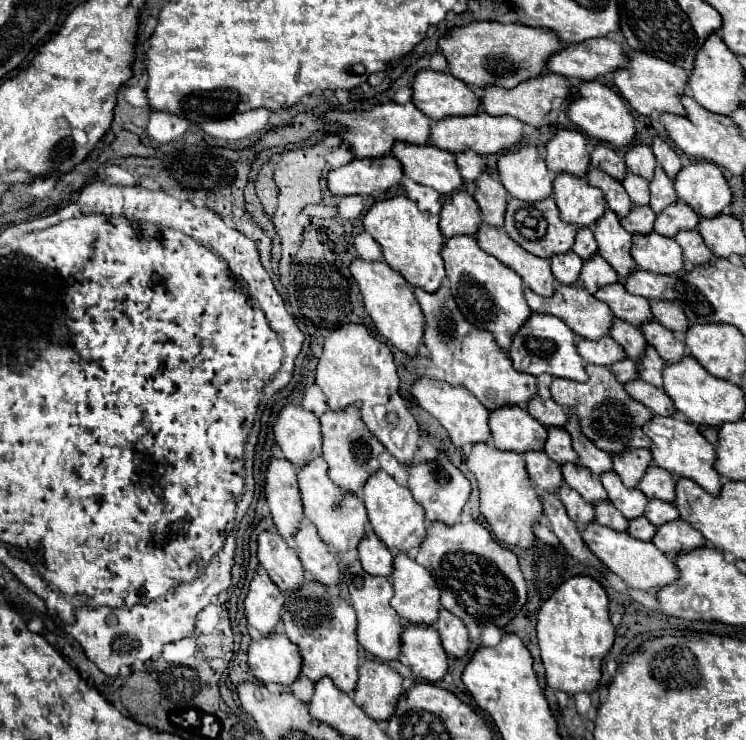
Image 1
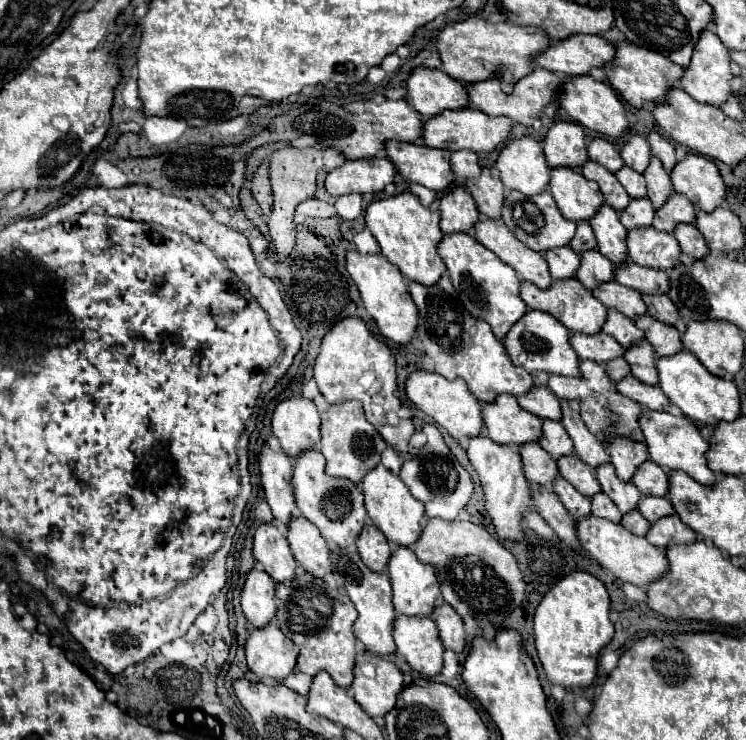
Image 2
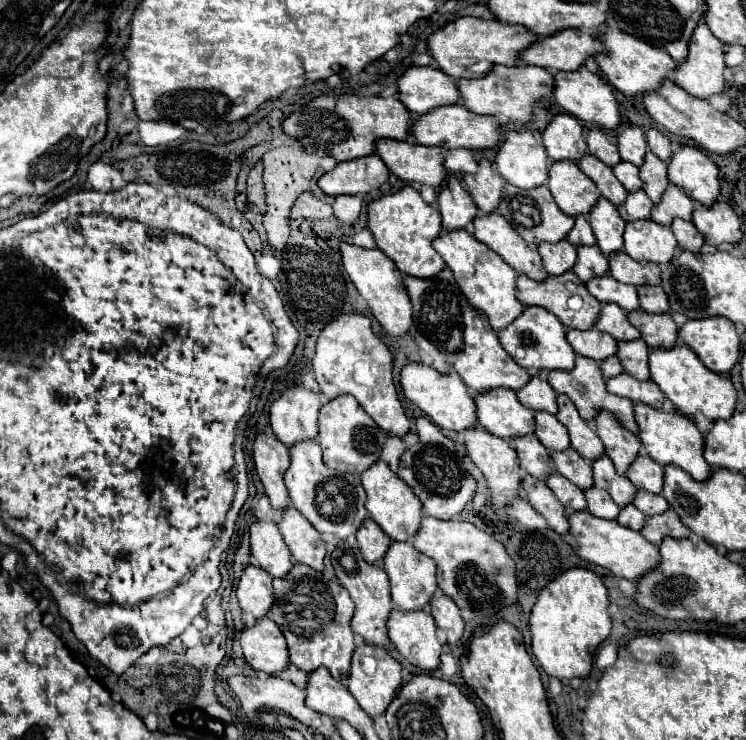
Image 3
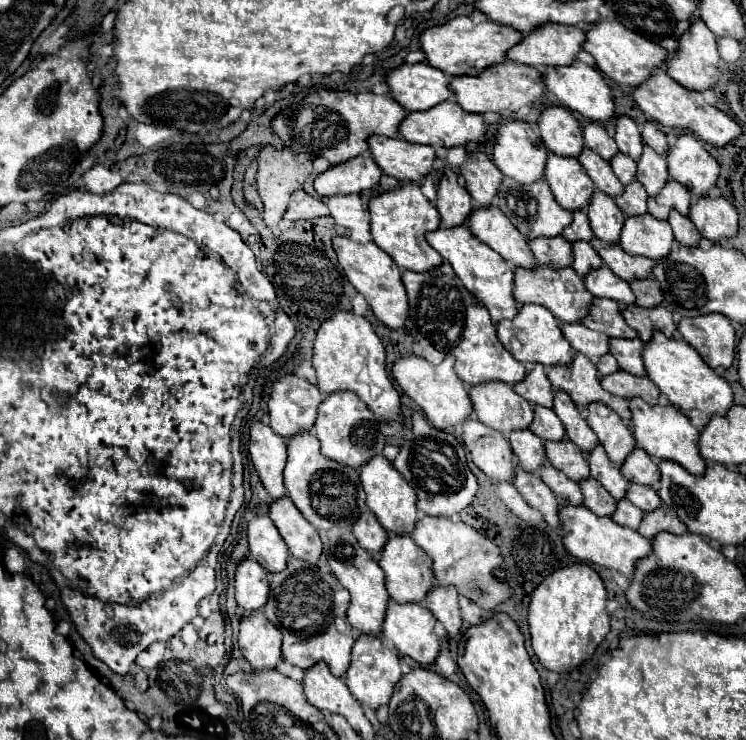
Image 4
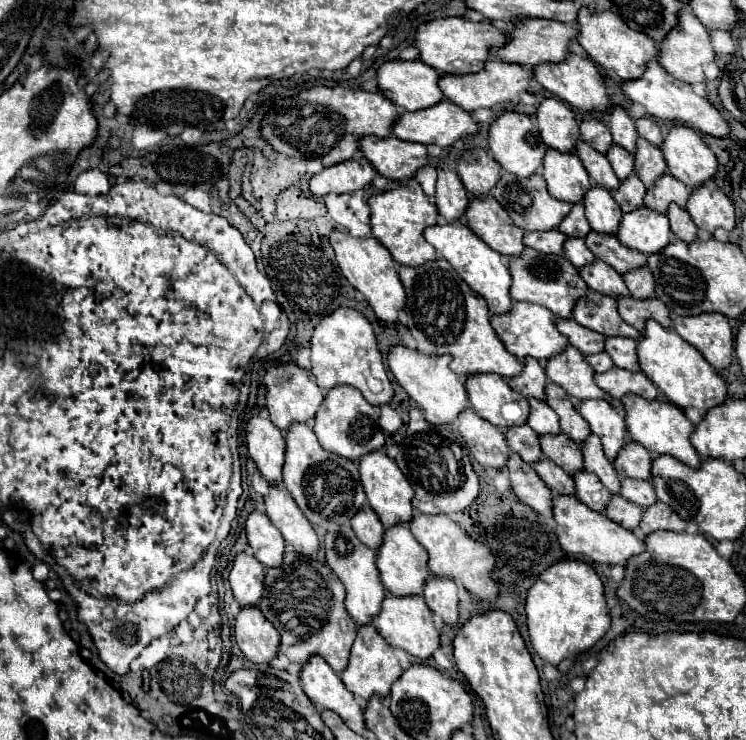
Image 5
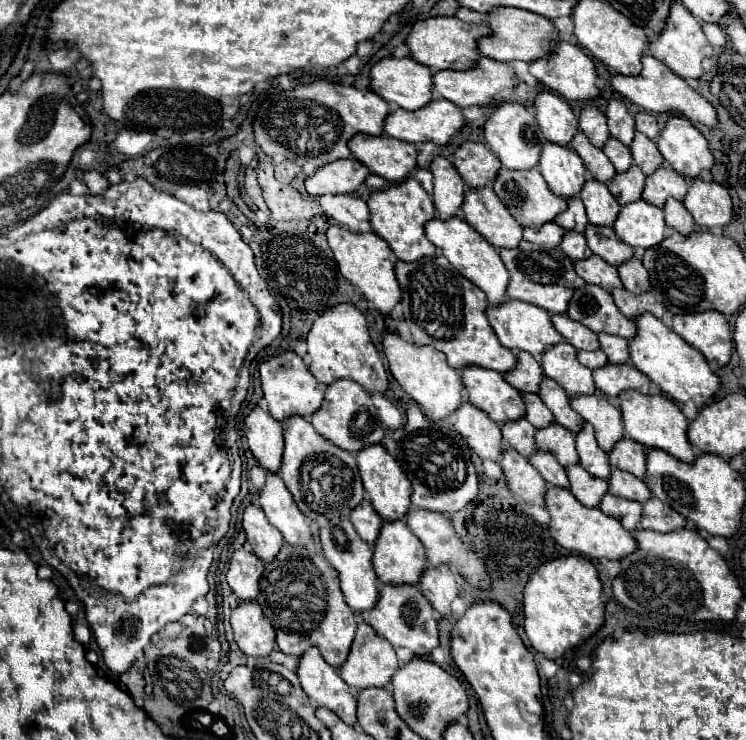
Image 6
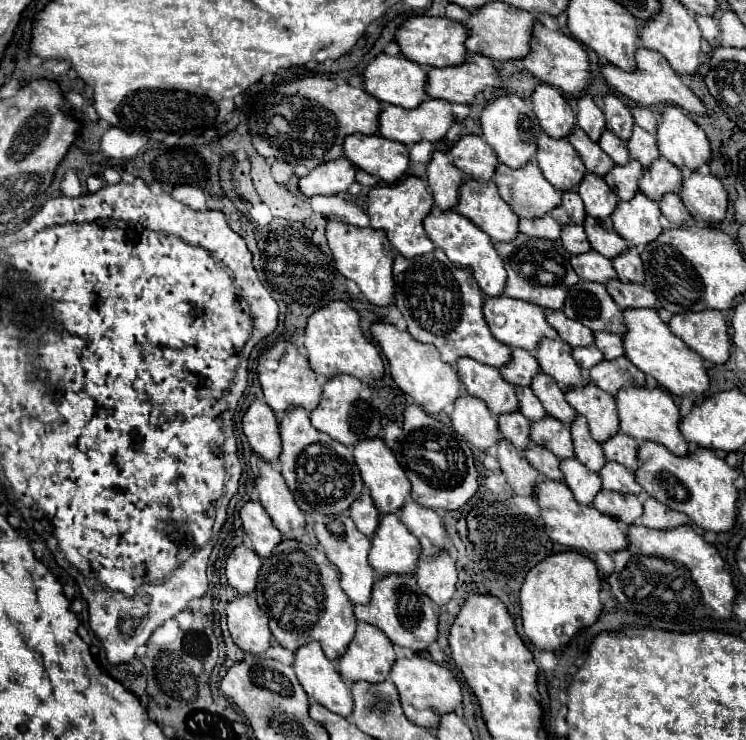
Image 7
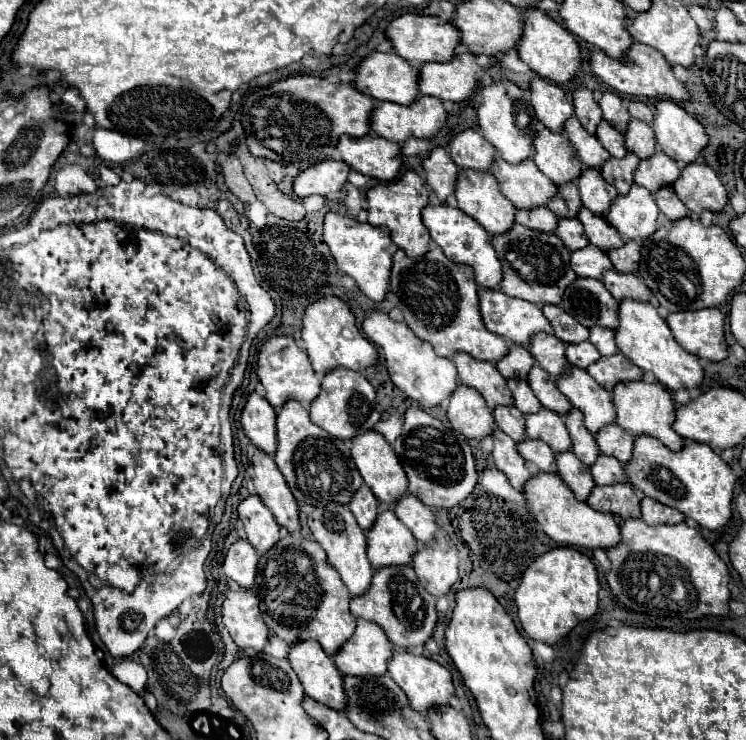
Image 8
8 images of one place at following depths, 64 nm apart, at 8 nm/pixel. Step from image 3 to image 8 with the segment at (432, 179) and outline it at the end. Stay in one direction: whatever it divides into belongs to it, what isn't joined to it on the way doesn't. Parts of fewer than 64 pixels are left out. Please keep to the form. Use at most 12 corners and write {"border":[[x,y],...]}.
{"border":[[344,134],[336,150],[352,170],[392,180],[400,146]]}

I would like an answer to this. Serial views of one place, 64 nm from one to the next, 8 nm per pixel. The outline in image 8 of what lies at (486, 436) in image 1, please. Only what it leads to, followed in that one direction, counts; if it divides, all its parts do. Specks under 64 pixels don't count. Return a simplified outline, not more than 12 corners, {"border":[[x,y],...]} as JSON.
{"border":[[372,310],[364,334],[396,388],[440,406],[456,366],[404,322]]}

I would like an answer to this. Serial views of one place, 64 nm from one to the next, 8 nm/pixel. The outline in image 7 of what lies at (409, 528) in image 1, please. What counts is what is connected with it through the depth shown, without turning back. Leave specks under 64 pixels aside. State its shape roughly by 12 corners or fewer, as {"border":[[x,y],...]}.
{"border":[[382,438],[360,440],[354,460],[382,514],[398,512],[410,480]]}

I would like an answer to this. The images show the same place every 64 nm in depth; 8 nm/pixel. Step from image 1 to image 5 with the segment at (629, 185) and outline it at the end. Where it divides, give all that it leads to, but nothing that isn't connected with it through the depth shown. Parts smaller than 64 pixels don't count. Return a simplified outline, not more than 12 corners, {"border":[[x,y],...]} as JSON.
{"border":[[612,144],[606,152],[620,180],[634,170],[634,156]]}

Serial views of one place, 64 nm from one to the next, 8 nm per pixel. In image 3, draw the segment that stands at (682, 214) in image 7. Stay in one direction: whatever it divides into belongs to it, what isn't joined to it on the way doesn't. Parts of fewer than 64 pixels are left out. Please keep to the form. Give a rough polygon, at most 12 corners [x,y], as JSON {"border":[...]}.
{"border":[[688,220],[670,224],[682,250],[700,252],[704,238]]}

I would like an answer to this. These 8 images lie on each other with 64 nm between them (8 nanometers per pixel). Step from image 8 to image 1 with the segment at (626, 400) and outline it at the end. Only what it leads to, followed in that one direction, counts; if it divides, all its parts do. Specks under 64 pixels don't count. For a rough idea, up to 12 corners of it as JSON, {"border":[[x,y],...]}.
{"border":[[692,422],[644,424],[652,462],[720,492],[714,446]]}

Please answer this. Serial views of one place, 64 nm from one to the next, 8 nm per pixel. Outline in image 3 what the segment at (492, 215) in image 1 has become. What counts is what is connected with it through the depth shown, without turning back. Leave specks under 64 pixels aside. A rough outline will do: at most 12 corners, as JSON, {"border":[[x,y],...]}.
{"border":[[482,158],[464,182],[480,214],[498,208],[504,178]]}

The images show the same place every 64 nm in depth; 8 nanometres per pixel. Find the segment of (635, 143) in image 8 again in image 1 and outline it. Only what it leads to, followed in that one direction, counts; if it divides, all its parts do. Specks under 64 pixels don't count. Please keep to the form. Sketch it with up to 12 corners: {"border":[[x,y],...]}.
{"border":[[656,164],[650,208],[660,214],[676,202],[672,180]]}

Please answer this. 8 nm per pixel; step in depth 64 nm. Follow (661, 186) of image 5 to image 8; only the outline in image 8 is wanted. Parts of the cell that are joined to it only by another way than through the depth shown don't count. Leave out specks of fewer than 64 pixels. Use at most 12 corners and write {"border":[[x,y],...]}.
{"border":[[662,150],[640,160],[634,182],[658,190],[680,176]]}

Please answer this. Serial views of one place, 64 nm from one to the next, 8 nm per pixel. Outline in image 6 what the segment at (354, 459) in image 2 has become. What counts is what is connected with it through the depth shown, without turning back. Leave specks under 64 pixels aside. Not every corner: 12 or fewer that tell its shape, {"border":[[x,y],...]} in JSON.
{"border":[[340,378],[310,416],[320,436],[358,452],[384,430],[368,392]]}

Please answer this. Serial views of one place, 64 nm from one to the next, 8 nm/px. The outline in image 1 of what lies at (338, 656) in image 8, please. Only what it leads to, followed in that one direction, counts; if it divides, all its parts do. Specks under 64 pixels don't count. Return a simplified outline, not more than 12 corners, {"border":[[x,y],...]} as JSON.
{"border":[[364,660],[354,702],[374,720],[394,714],[402,676]]}

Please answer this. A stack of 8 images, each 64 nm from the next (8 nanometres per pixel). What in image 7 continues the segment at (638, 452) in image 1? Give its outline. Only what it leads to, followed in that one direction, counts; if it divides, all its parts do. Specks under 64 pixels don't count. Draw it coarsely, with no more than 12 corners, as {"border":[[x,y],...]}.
{"border":[[592,382],[564,396],[586,416],[594,440],[618,432],[614,396]]}

